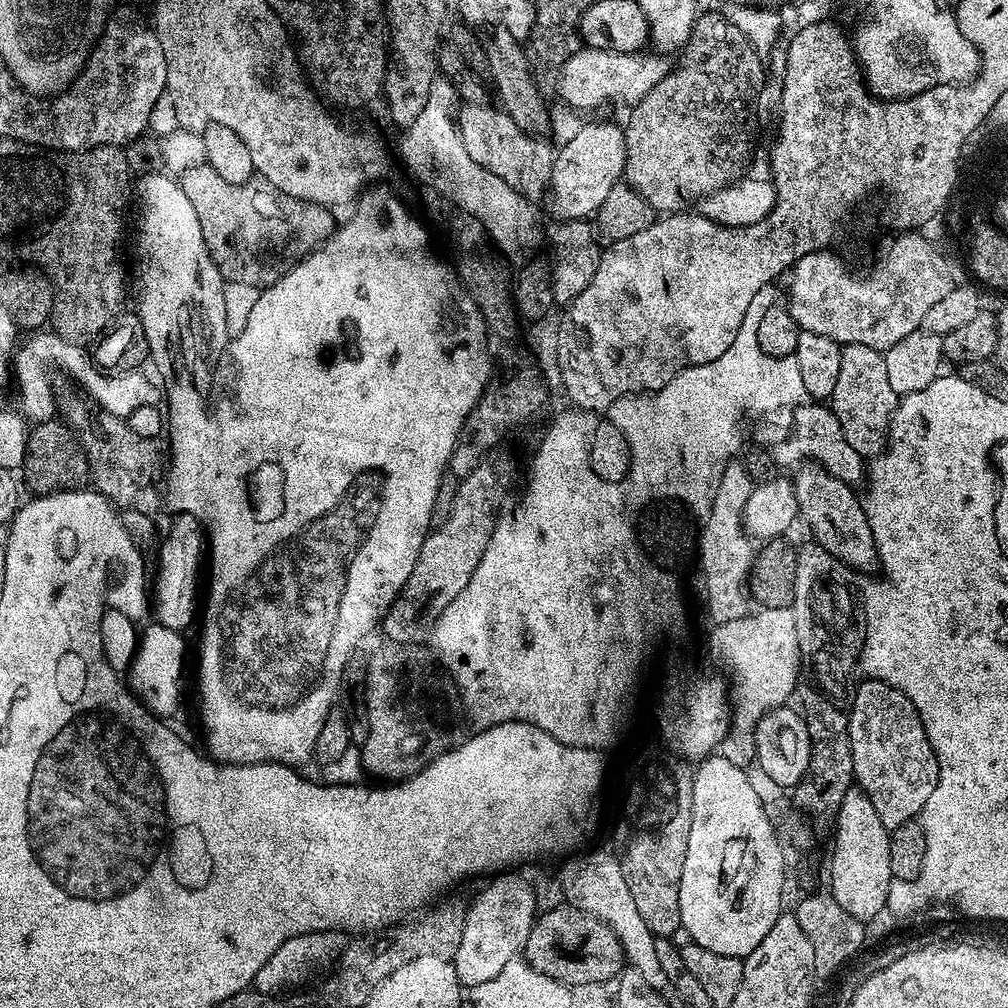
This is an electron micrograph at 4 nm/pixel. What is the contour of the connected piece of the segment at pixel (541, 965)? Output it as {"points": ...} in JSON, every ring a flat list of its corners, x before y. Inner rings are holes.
{"points":[[571,906,563,907,552,908,549,912,541,911,537,915,522,953,523,959,534,970,567,984,573,990,584,984,605,985,612,979,615,981,626,966,626,957,617,936,606,927,605,930,598,930,602,936,600,944,584,944,586,938,582,936,582,926,590,926,592,922,586,920,586,914,582,910]]}

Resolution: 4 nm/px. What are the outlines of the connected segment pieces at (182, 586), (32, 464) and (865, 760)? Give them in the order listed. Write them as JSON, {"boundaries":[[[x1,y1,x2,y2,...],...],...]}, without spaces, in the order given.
{"boundaries":[[[188,512,179,513,165,538,159,543,156,558,158,570,156,572,156,604,154,600,155,623,169,627,178,633,183,633,198,616,198,600,196,604,196,590,198,588,198,570,200,568,200,554,202,552,202,525,200,520]],[[56,418,37,423,29,431,22,465,22,484,25,489,28,487,36,496,49,496,55,492,78,492,89,487,88,456,75,436,73,429]],[[861,679,860,689,851,697,852,708,848,712,848,729,850,730,850,750,854,754,854,780,858,787,874,804,882,824,889,830,902,826,902,822,910,822,919,817,926,806,930,794,934,794,934,786,938,786,938,758,930,738,922,726,922,718,918,710,906,698,902,690,890,686,885,680]]]}

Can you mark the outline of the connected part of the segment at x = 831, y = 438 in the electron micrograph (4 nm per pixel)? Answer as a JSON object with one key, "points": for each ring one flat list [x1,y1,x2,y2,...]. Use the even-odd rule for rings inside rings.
{"points":[[803,402,795,407,794,414,796,428,791,430,787,438,782,432,768,430,764,424,760,425,754,434,755,440,759,443,757,445,764,448,777,467,791,469,802,463,814,461,843,481,851,484,858,484,858,481,861,483,866,474,865,457,858,454,854,446,847,441,845,428,831,407,820,402]]}

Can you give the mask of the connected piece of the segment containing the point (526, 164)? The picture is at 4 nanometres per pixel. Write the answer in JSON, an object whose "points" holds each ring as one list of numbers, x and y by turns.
{"points":[[469,103,459,109,460,136,467,150,477,164,483,165,489,171,501,176,507,184,517,192,523,192,525,197,543,197,552,182,552,167,556,165,556,152,544,140,535,140,531,131,525,130,509,116,507,111,499,107,487,108,487,103]]}

